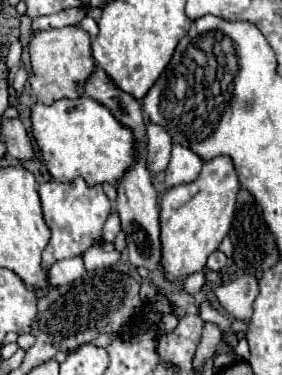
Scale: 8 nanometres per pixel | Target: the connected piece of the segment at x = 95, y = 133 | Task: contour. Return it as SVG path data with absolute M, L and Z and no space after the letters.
M90 97L58 99L52 105L36 101L30 107L30 121L42 161L56 181L72 183L76 177L84 177L88 185L116 185L124 169L132 165L132 133L128 133L104 105L96 105Z

